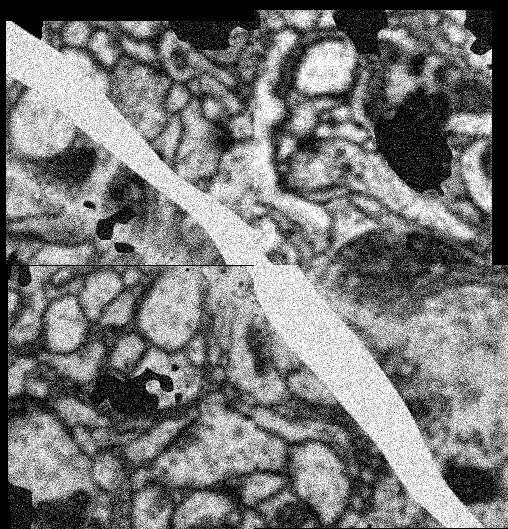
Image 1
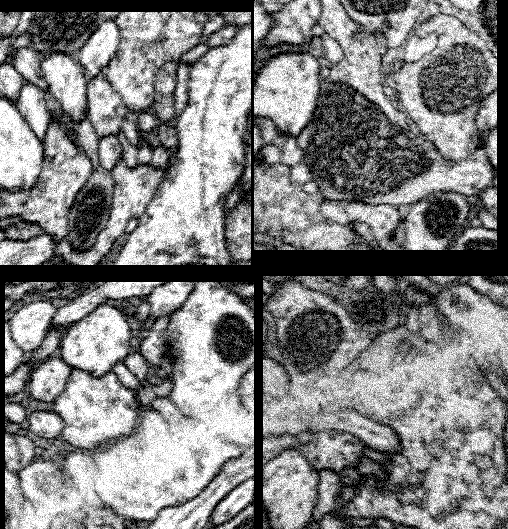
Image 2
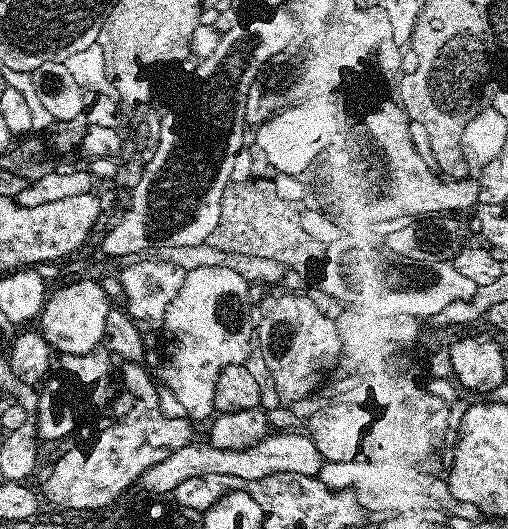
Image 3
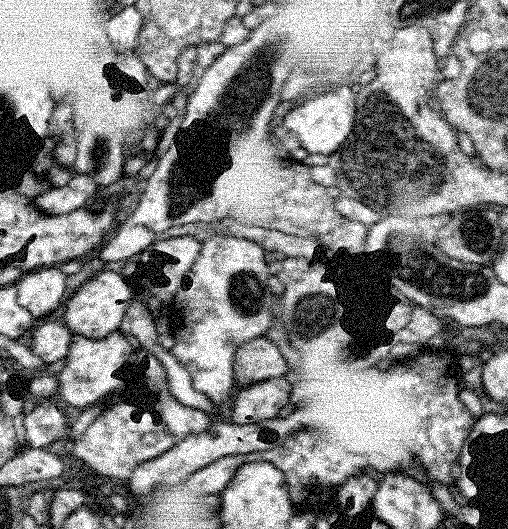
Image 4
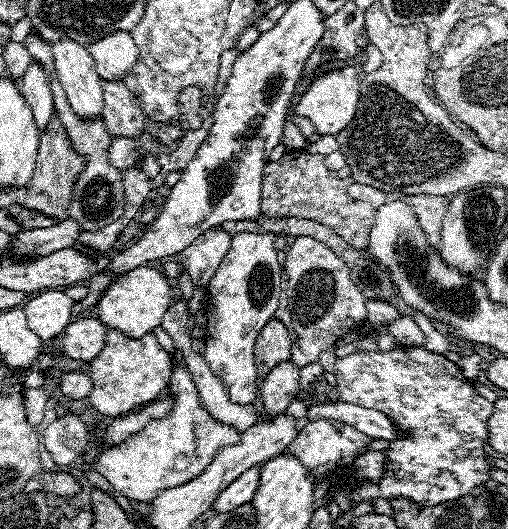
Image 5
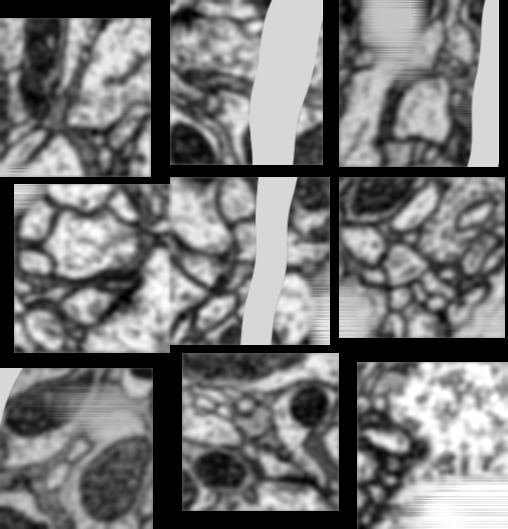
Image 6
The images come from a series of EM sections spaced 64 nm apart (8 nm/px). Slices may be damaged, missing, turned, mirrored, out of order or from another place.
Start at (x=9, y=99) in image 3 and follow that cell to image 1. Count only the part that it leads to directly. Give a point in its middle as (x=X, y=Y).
(x=104, y=45)

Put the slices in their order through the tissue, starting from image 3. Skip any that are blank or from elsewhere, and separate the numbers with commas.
3, 4, 5, 2, 6, 1

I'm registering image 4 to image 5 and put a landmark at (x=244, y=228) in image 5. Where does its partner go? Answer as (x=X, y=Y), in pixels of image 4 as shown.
(x=215, y=233)

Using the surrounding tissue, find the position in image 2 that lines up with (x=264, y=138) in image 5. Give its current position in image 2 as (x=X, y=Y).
(x=227, y=170)

